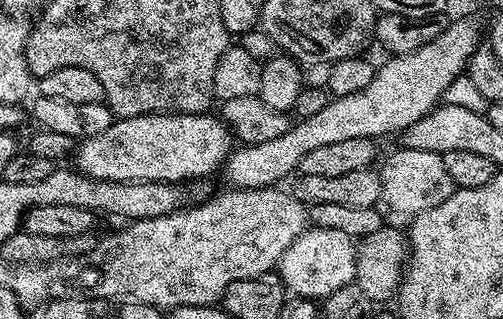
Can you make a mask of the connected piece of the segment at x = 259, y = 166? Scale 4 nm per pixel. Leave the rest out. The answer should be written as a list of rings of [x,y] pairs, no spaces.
[[[467,19],[464,23],[448,22],[442,33],[433,41],[429,41],[429,45],[421,45],[421,49],[408,55],[391,55],[388,58],[388,63],[380,62],[373,81],[369,81],[369,85],[365,85],[365,89],[361,89],[357,93],[328,98],[325,109],[321,109],[321,113],[313,113],[313,117],[305,117],[292,122],[288,131],[281,133],[281,137],[277,137],[273,141],[252,143],[232,150],[225,164],[225,171],[229,173],[227,179],[231,182],[228,184],[235,189],[240,187],[274,187],[282,184],[282,179],[291,170],[294,172],[305,157],[305,153],[311,152],[312,149],[324,145],[334,145],[336,141],[349,141],[352,137],[365,137],[379,141],[382,140],[382,135],[398,136],[405,129],[409,129],[409,125],[413,125],[413,121],[421,121],[421,117],[425,117],[432,109],[439,106],[441,100],[446,96],[449,85],[453,85],[455,79],[466,72],[473,53],[480,46],[479,27],[473,20]]]

